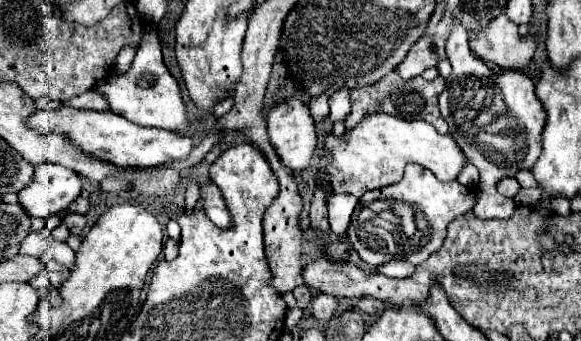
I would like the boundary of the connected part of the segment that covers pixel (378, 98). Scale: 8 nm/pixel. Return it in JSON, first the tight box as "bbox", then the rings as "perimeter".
{"bbox":[346,73,448,133],"perimeter":[[[390,73],[384,79],[380,79],[378,83],[370,85],[370,87],[362,87],[362,89],[354,89],[350,91],[350,115],[346,117],[346,129],[356,127],[364,115],[368,113],[390,113],[390,115],[404,115],[404,119],[424,119],[426,123],[434,125],[434,129],[438,133],[448,133],[448,125],[446,121],[442,121],[442,115],[438,111],[438,95],[444,89],[444,79],[436,77],[434,81],[424,79],[422,75],[402,81],[398,75]]]}

